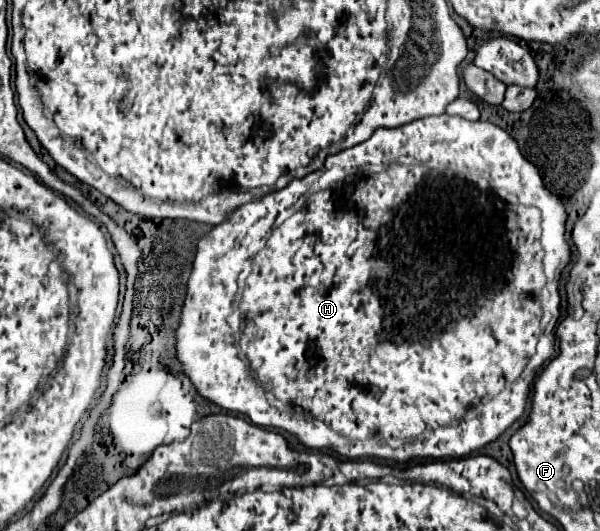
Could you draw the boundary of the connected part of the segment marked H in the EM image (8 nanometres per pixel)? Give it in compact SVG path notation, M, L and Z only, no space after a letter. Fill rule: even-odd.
M448 114L420 118L416 122L410 122L392 130L380 128L366 142L356 144L348 150L342 150L334 156L328 156L326 164L318 172L312 172L302 180L292 180L284 190L272 192L260 202L244 204L236 212L232 212L228 222L214 226L198 242L194 270L188 280L190 290L188 290L188 298L184 300L182 320L176 332L178 360L184 366L184 374L194 382L196 390L206 400L226 410L234 410L234 412L250 416L250 420L256 426L274 426L274 428L286 430L298 436L302 444L314 450L328 448L342 456L348 456L348 459L380 456L380 458L390 458L396 462L468 456L470 452L496 440L522 414L522 410L526 408L528 386L536 370L544 364L546 358L550 358L550 346L554 344L552 330L558 322L558 302L560 302L558 278L562 268L570 262L570 246L564 240L564 224L566 224L566 212L562 202L544 186L536 166L524 160L516 140L502 128L490 122L482 122L482 120L468 122L462 116L448 116ZM366 166L379 166L379 172L372 169L371 172L358 172Z

